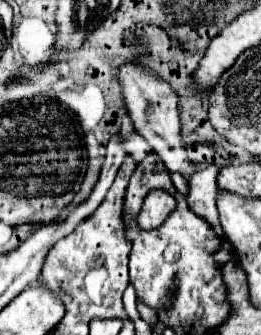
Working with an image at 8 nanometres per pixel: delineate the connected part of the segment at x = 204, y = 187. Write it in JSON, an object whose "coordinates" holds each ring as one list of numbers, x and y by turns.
{"coordinates":[[206,166,196,170,194,176,186,180,188,184,188,206,192,210,202,212,202,218,212,224,216,234,224,234,222,226,218,224,218,210,214,204,214,196,218,196,218,186,216,186,216,176,218,176,218,166]]}

